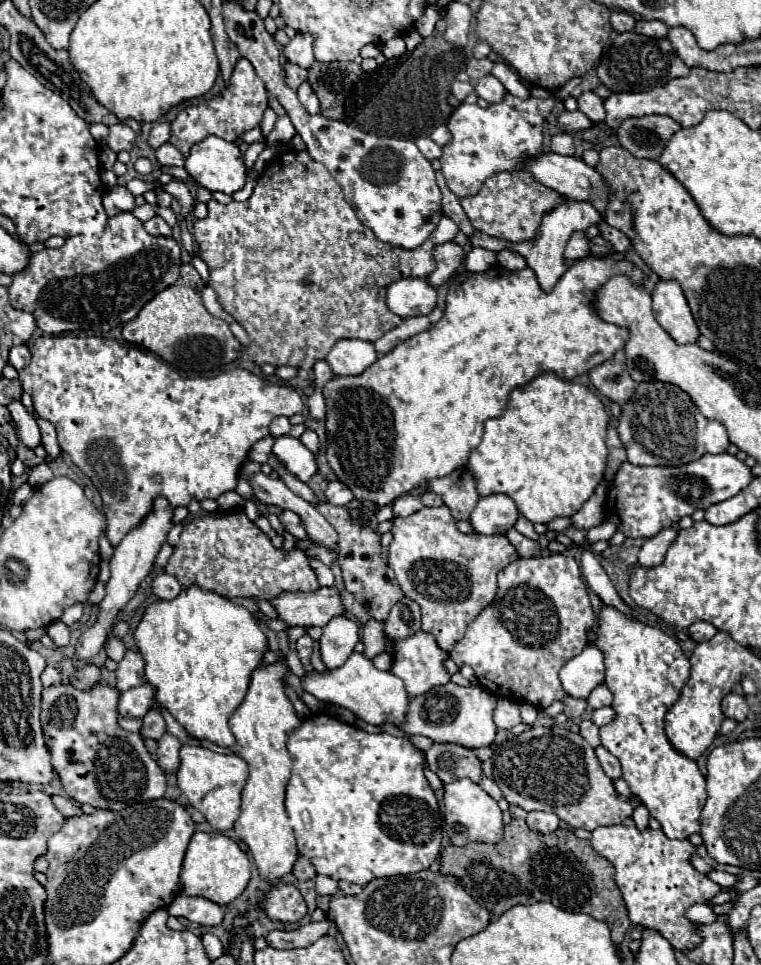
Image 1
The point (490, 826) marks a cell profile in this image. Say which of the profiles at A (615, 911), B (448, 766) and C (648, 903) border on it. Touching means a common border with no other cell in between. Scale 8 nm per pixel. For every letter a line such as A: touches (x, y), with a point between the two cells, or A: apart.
A: touches (482, 842)
B: touches (465, 778)
C: apart

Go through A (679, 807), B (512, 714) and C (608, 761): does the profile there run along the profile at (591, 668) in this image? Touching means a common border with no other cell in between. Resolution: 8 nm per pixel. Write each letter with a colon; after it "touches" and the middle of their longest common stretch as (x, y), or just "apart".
A: touches (603, 659)
B: apart
C: apart

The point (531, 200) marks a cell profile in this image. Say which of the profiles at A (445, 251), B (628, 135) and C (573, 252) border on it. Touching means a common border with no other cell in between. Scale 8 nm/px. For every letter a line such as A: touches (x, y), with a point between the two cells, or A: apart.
A: apart
B: apart
C: apart

